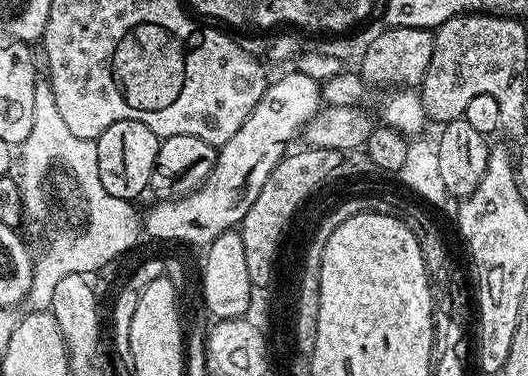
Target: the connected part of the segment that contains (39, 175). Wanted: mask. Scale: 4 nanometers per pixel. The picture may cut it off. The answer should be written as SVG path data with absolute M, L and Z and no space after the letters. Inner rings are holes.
M39 80L36 84L33 128L24 142L17 146L17 189L22 213L31 214L33 221L40 222L39 230L47 237L43 251L39 255L36 253L33 258L29 291L29 302L35 305L32 307L50 307L53 288L57 288L64 276L94 275L94 270L121 257L138 240L139 234L141 238L141 214L131 207L134 205L128 199L109 196L109 192L105 192L105 184L101 184L101 172L97 172L95 142L89 138L73 136L73 132L69 132L65 120L61 120L61 112L57 112L50 83L45 80Z

